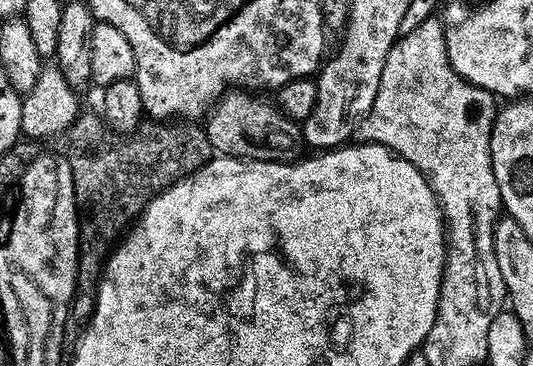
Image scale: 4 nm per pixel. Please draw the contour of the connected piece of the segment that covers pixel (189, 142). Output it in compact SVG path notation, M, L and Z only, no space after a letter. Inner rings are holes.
M84 114L74 127L68 129L67 140L69 150L67 149L66 155L74 170L76 205L80 208L80 277L76 279L76 294L66 332L69 337L80 338L92 323L92 316L96 312L96 298L100 295L100 281L104 279L104 269L108 257L114 251L114 245L133 227L138 214L143 213L164 189L195 172L201 172L206 165L212 163L217 153L207 131L196 122L144 122L135 132L118 138L103 115Z

